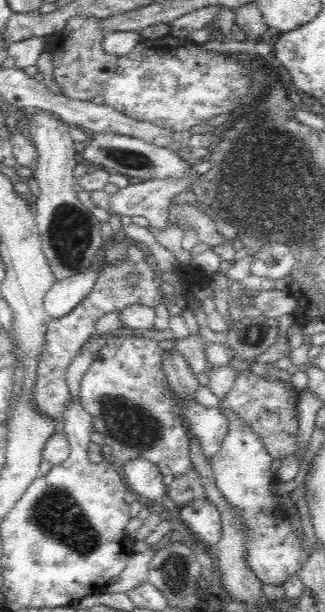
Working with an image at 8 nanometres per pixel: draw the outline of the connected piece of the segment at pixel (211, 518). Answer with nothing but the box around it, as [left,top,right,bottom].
[179,497,222,546]

